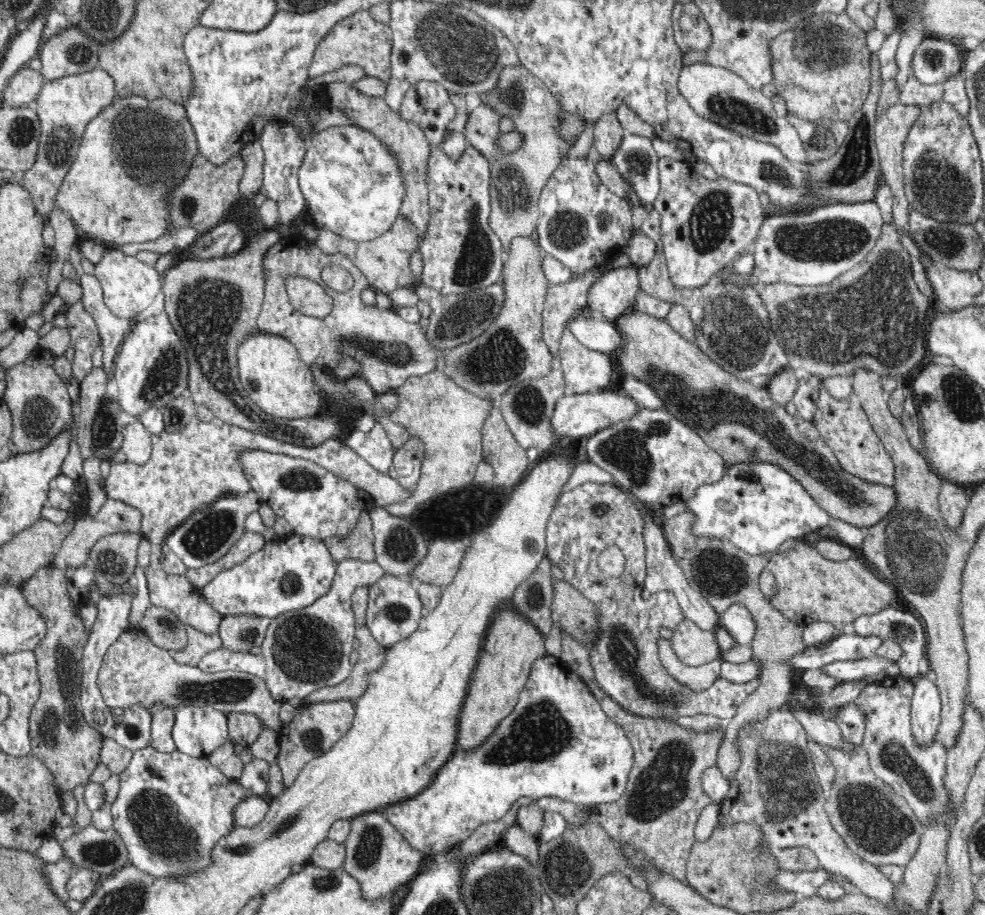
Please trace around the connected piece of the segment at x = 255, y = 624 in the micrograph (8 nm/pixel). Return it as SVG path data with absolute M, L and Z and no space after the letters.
M237 613L222 618L218 635L232 652L253 653L262 648L272 619L256 614Z

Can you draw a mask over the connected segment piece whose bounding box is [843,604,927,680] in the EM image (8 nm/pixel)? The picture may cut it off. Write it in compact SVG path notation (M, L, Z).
M895 604L884 608L884 610L880 610L878 614L864 614L864 616L856 618L850 627L846 627L843 632L845 634L855 632L860 636L877 636L882 639L894 639L903 649L902 657L899 658L898 664L900 675L906 680L909 680L910 676L914 676L914 674L920 672L920 660L922 660L924 654L927 654L927 634L920 617L916 617L912 612L895 606Z

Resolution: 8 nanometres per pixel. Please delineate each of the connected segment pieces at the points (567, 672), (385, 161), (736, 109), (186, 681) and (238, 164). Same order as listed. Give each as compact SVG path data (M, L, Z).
M547 655L534 661L528 682L522 688L514 710L498 723L484 742L467 751L455 751L450 760L438 770L428 788L410 800L382 808L380 813L388 818L413 848L432 858L440 852L456 848L480 824L504 818L510 806L522 796L533 801L554 796L588 808L620 800L626 790L633 762L634 751L630 739L626 737L624 729L602 710L584 683L584 678L562 659Z
M358 125L326 127L314 134L308 142L298 174L299 187L308 212L317 227L327 228L347 240L374 240L382 236L400 214L404 202L404 179L394 155L374 133Z
M700 62L683 65L677 85L679 93L696 114L756 141L774 144L782 155L795 164L804 166L810 161L795 126L788 122L787 117L778 116L774 111L772 99L731 70Z
M139 628L127 629L118 636L118 640L108 648L99 669L98 688L106 706L112 710L141 704L150 711L154 702L159 702L160 709L175 708L176 711L184 706L210 706L225 715L232 712L256 715L279 733L284 726L278 717L284 702L278 702L270 696L265 680L239 670L206 674L196 666L178 663L171 652L155 646L152 639Z
M240 152L232 154L230 161L223 166L216 166L205 156L196 156L190 166L188 178L174 188L172 194L172 206L168 204L168 211L172 216L172 224L168 226L168 232L173 228L193 226L198 232L208 231L212 226L218 225L232 209L239 194L239 182L244 172L244 163Z

